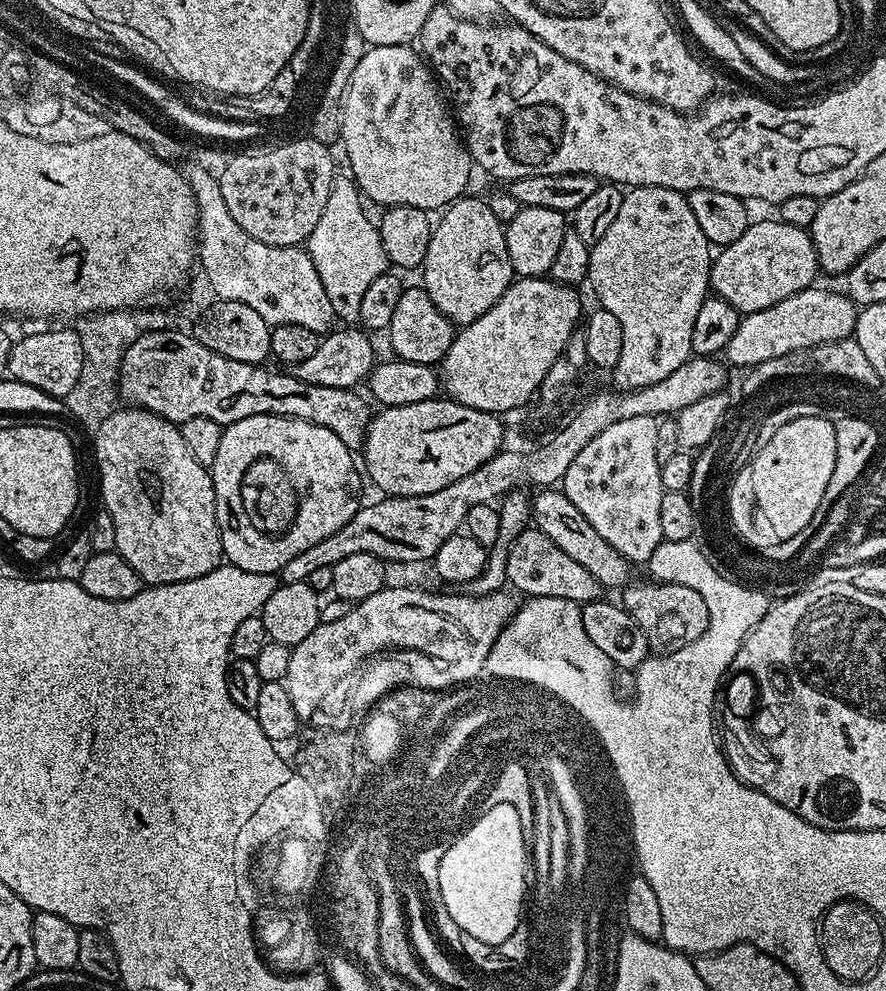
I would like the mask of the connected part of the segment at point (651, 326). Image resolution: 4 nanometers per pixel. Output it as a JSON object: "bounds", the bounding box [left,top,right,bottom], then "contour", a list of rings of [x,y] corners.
{"bounds":[587,186,714,392],"contour":[[[662,186],[628,188],[622,198],[622,207],[614,217],[614,223],[606,229],[606,235],[591,245],[587,283],[592,284],[596,304],[610,310],[622,326],[622,354],[610,369],[610,376],[617,389],[633,392],[662,378],[674,374],[693,355],[690,337],[698,310],[710,295],[710,270],[714,259],[713,245],[708,243],[694,210],[690,210],[687,195]]]}

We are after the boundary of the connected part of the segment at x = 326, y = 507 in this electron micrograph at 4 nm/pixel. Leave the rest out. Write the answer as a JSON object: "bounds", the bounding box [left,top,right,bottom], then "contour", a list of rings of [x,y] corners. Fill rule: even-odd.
{"bounds":[210,416,362,574],"contour":[[[251,416],[227,425],[218,445],[218,458],[210,469],[223,559],[247,572],[276,574],[290,558],[298,558],[302,550],[330,538],[334,530],[342,530],[362,506],[362,472],[357,457],[352,456],[353,449],[345,446],[334,430],[289,416]]]}

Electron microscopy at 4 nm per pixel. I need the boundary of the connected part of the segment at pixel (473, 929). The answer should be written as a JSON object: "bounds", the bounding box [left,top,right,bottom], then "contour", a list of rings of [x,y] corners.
{"bounds":[438,804,530,943],"contour":[[[496,804],[492,809],[484,809],[474,820],[470,830],[446,851],[441,865],[438,866],[438,883],[441,887],[442,902],[462,932],[486,943],[492,940],[504,942],[504,936],[512,932],[521,889],[520,867],[522,862],[526,862],[530,857],[528,852],[524,852],[524,848],[526,842],[520,837],[520,824],[516,824],[516,812],[512,812],[512,808],[503,808],[501,804]]]}

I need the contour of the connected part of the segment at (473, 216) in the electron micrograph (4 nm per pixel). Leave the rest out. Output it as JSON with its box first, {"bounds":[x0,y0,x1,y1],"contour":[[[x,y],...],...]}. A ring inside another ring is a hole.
{"bounds":[422,194,514,326],"contour":[[[471,194],[452,201],[443,209],[441,216],[444,217],[440,221],[435,221],[430,246],[426,250],[422,265],[422,287],[430,302],[434,302],[438,310],[442,310],[447,320],[452,321],[453,325],[463,326],[474,322],[474,318],[482,318],[482,314],[486,314],[486,310],[490,310],[490,306],[494,306],[494,302],[498,302],[498,298],[502,298],[502,294],[506,294],[506,290],[512,285],[514,273],[506,250],[505,225],[501,224],[498,218],[494,218],[494,210],[490,210],[487,199],[479,200]]]}

